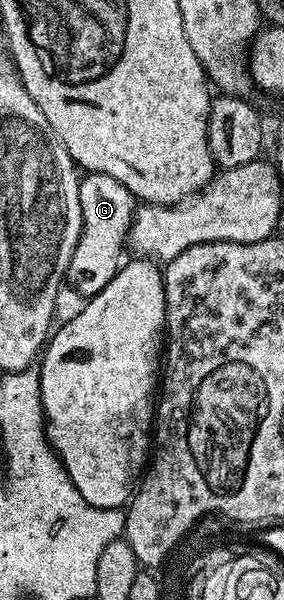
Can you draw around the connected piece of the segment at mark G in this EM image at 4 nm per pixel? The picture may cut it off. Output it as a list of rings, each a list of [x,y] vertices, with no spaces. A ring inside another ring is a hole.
[[[93,171],[81,178],[78,201],[82,201],[82,233],[70,257],[66,283],[83,297],[91,297],[110,285],[121,266],[120,250],[128,243],[138,200],[122,181],[114,181],[114,177],[106,177],[106,173]]]

